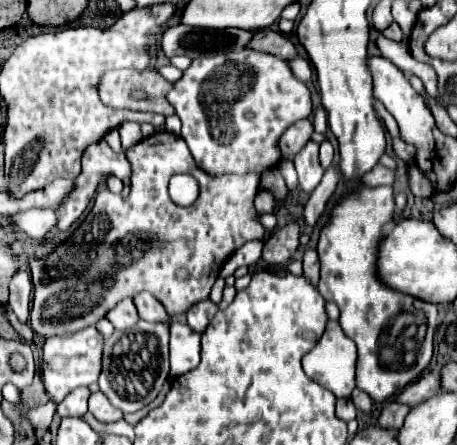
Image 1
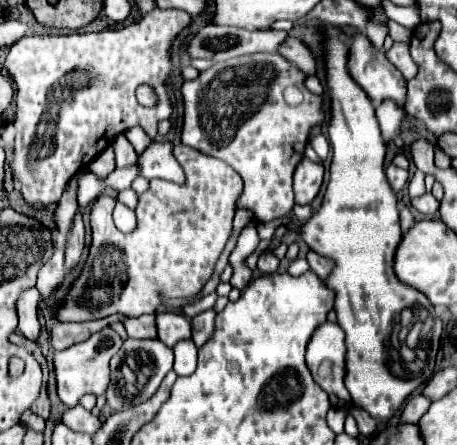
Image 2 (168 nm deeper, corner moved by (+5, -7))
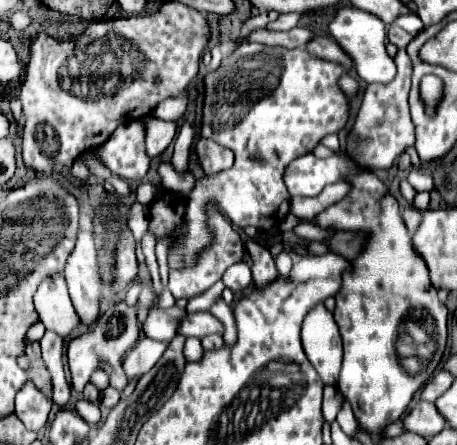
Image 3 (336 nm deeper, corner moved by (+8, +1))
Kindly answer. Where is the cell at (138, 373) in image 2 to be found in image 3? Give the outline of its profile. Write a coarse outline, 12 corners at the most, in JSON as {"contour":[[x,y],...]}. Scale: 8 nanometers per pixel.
{"contour":[[140,336],[122,368],[128,384],[144,376],[168,342]]}

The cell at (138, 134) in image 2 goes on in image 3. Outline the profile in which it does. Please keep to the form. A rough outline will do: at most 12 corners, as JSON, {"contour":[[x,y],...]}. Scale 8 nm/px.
{"contour":[[152,114],[146,122],[146,154],[162,154],[176,136],[176,124],[160,122]]}

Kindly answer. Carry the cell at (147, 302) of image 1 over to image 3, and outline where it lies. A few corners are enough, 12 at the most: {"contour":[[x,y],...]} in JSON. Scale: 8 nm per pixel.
{"contour":[[208,312],[186,314],[178,334],[202,338],[222,334],[222,324]]}

